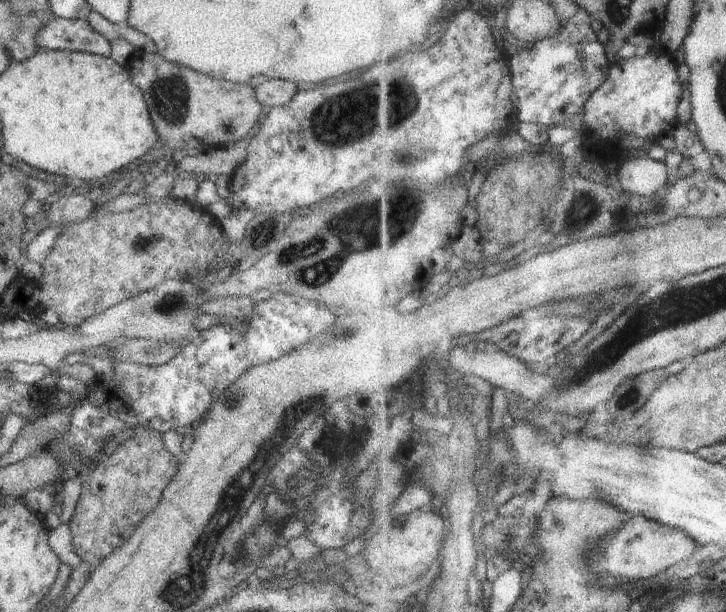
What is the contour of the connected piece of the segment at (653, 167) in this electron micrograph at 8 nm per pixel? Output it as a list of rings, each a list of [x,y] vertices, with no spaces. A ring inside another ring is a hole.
[[[634,155],[619,164],[615,176],[625,191],[649,197],[667,188],[671,173],[664,162],[653,160],[647,155]]]

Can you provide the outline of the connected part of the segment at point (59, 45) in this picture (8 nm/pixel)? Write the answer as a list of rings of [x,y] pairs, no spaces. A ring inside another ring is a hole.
[[[56,17],[36,35],[40,49],[92,53],[111,58],[111,43],[92,29],[87,19]]]

